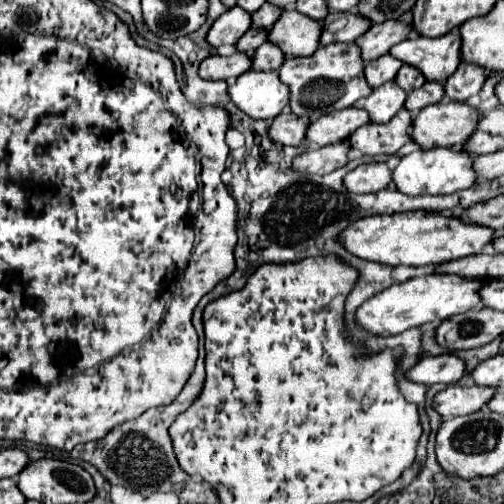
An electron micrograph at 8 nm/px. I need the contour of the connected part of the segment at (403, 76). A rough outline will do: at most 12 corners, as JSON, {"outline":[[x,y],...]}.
{"outline":[[403,64],[395,82],[405,92],[425,82],[419,70]]}

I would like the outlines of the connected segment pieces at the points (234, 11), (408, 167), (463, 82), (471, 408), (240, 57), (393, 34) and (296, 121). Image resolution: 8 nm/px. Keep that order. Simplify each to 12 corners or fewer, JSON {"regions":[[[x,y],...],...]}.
{"regions":[[[235,6],[215,20],[207,40],[215,48],[237,44],[251,14]],[[453,148],[403,156],[403,194],[453,194],[475,184],[473,156]],[[459,64],[445,82],[445,96],[465,102],[487,80],[485,68]],[[449,386],[435,396],[443,418],[479,412],[495,396],[487,386]],[[209,56],[201,62],[205,80],[229,80],[251,70],[251,56]],[[373,24],[355,44],[371,62],[407,40],[411,24]],[[285,110],[271,126],[277,144],[299,146],[309,120]]]}

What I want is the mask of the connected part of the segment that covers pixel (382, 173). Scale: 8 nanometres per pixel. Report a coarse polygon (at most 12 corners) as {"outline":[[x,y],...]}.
{"outline":[[385,162],[361,164],[345,176],[353,194],[379,192],[391,184]]}

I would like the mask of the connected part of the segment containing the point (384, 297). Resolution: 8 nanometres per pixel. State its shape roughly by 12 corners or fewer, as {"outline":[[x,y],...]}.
{"outline":[[425,274],[357,310],[373,334],[443,322],[481,304],[481,280]]}

